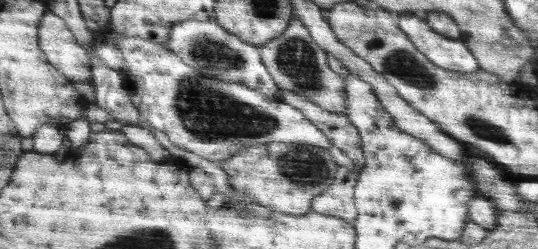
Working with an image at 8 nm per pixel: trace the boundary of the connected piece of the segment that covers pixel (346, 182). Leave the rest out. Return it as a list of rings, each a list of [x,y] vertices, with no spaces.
[[[339,167],[332,182],[333,189],[329,189],[329,193],[321,192],[321,197],[317,197],[317,201],[312,201],[313,209],[311,211],[354,222],[358,214],[354,200],[354,187],[358,183],[358,171]]]

